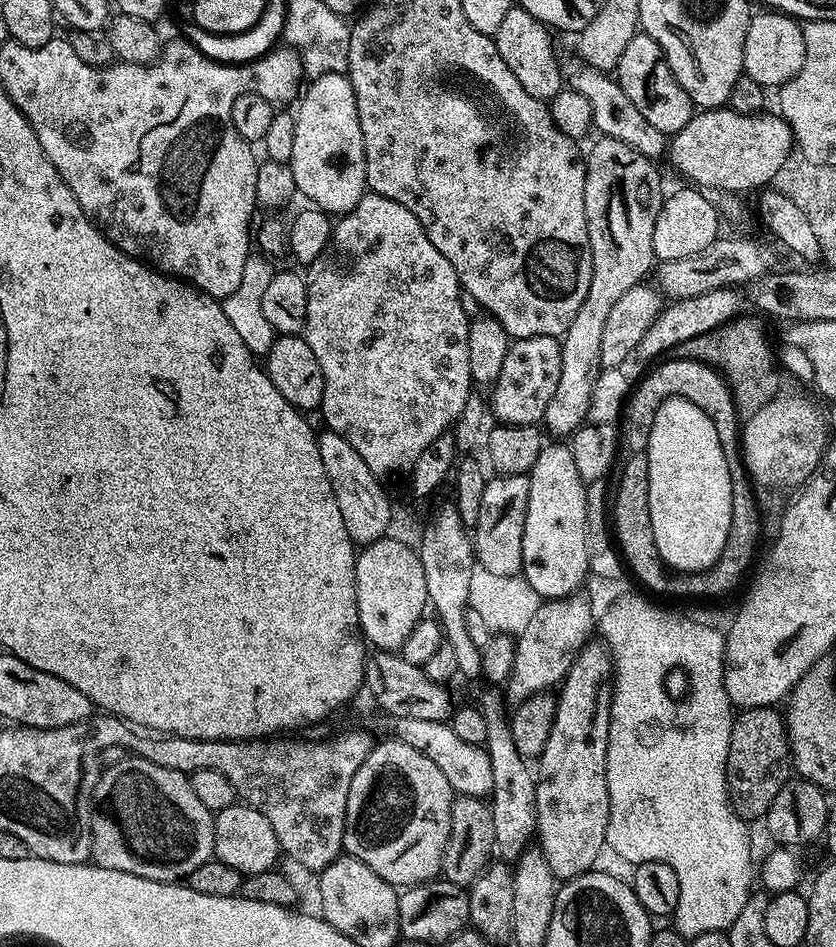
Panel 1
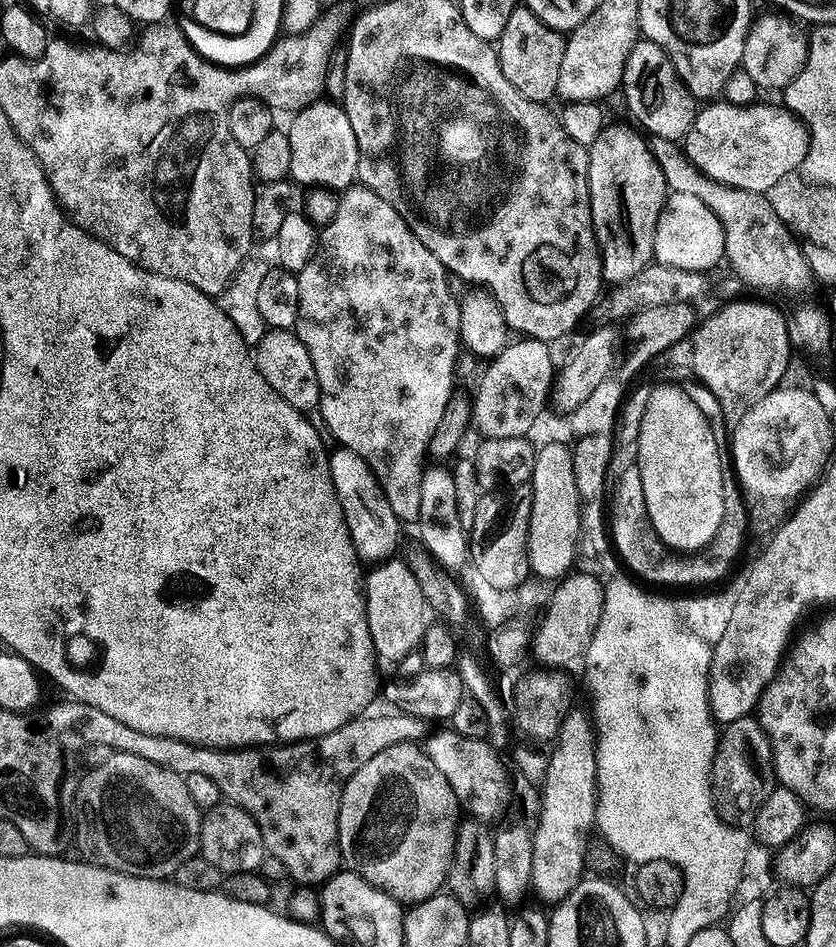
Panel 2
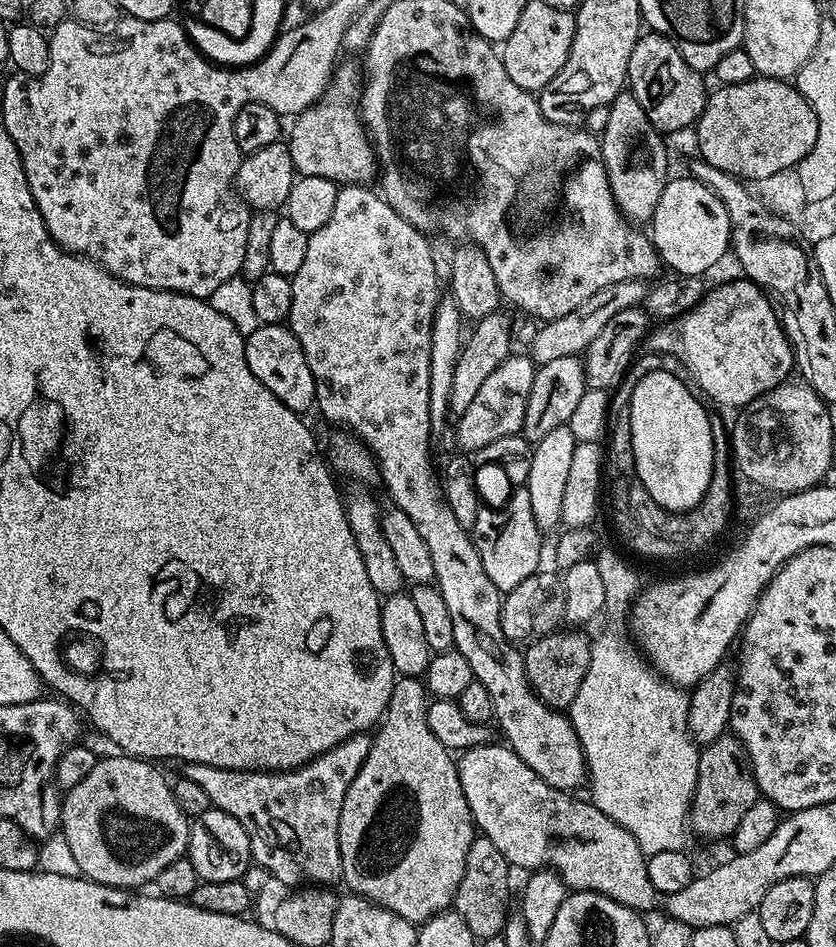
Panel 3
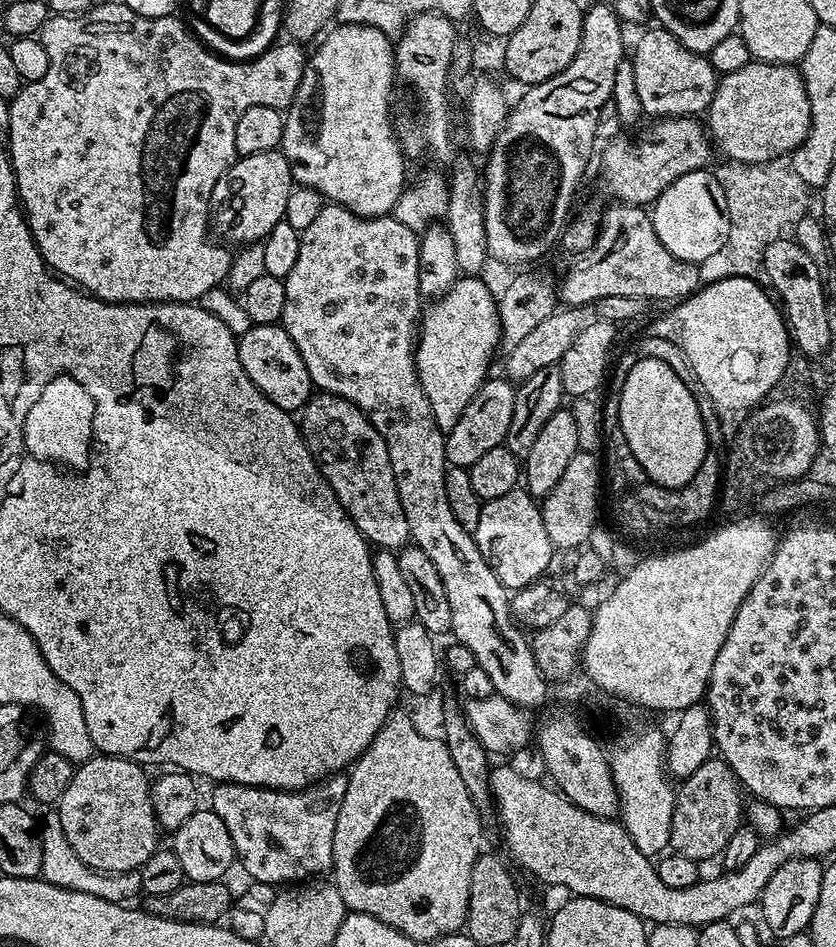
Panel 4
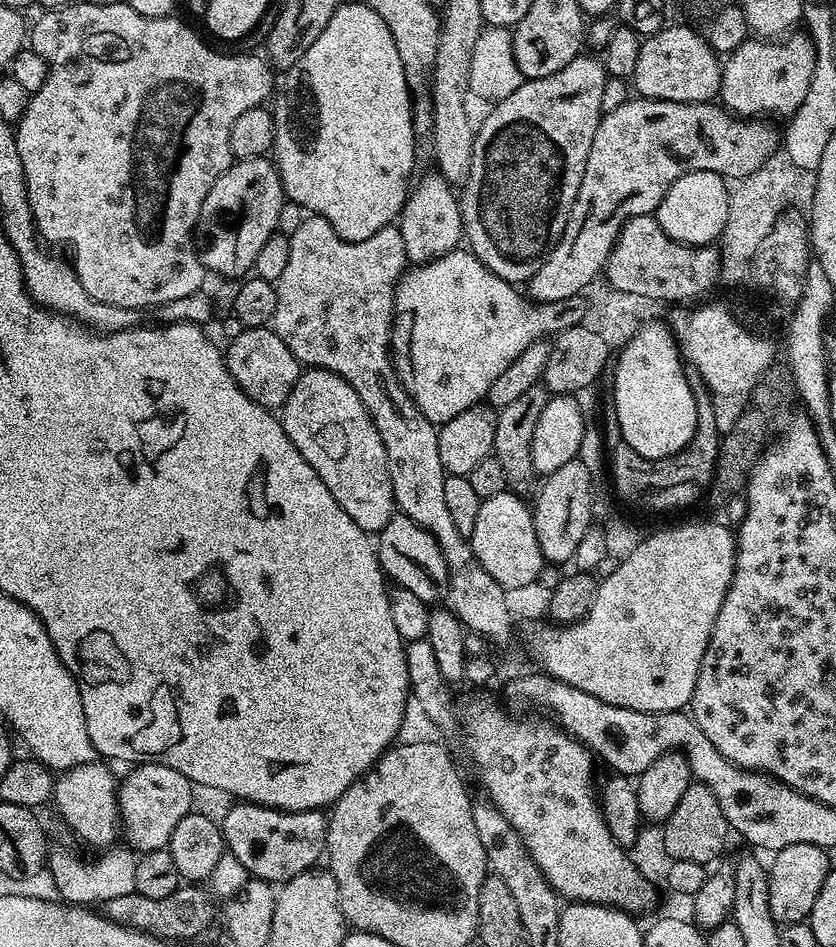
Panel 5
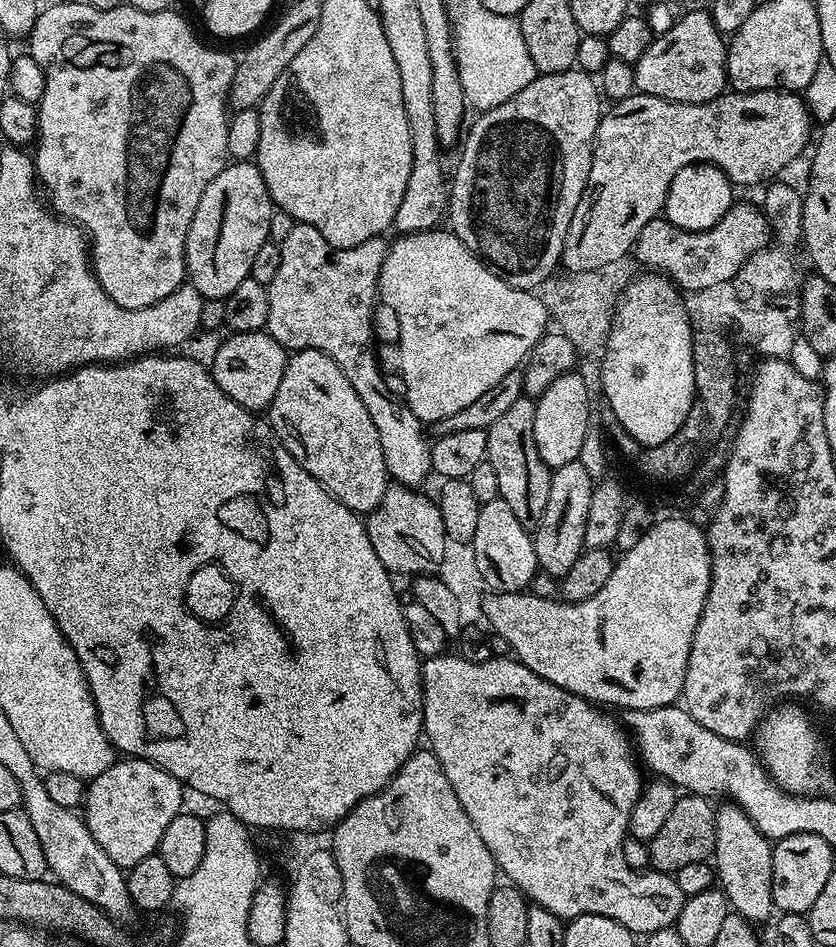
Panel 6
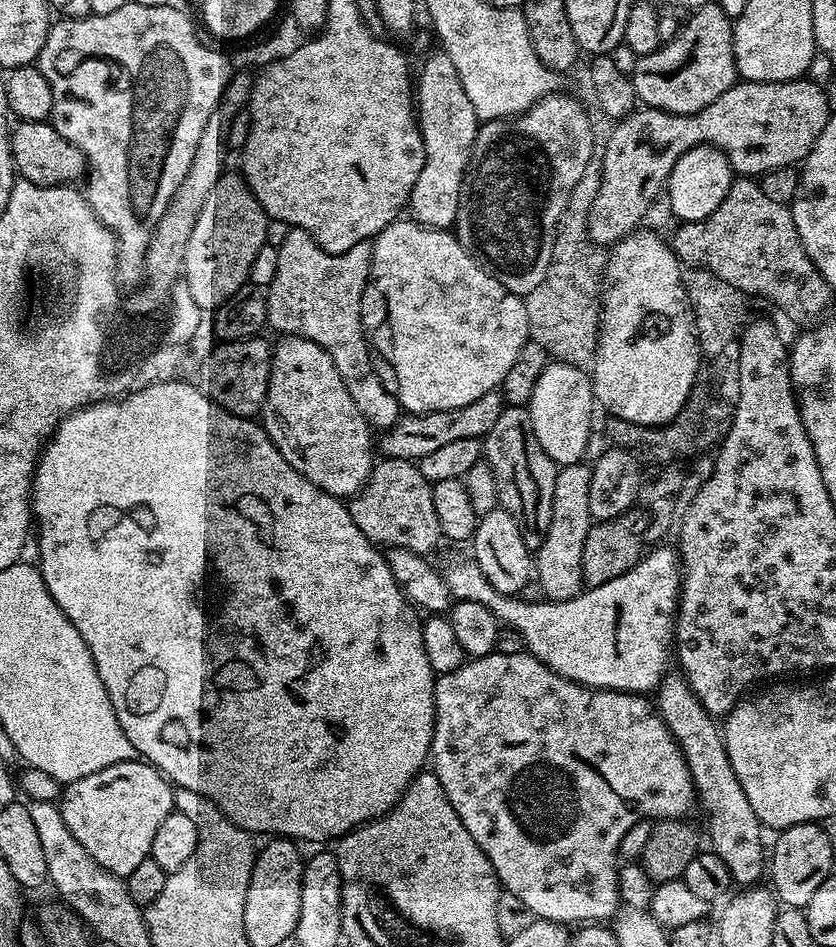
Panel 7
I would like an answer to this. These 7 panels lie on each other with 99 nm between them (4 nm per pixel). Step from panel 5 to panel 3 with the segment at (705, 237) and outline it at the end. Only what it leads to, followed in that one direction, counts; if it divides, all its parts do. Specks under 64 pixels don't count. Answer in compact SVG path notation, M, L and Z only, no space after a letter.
M680 174L669 179L662 190L662 198L658 198L658 206L650 221L650 239L656 251L660 253L661 261L673 268L673 273L683 276L703 276L704 272L713 266L718 258L729 255L732 238L732 223L726 214L726 206L714 190L710 190L701 180L696 180L690 174Z

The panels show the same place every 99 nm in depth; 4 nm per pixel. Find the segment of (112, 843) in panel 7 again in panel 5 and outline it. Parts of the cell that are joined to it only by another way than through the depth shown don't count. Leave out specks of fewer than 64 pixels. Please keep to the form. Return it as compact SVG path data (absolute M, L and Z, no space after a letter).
M138 764L129 772L132 773L118 784L123 839L128 839L126 844L129 849L140 854L167 849L170 834L174 834L178 822L193 811L194 785L178 774L178 770L170 770L170 766L161 764Z

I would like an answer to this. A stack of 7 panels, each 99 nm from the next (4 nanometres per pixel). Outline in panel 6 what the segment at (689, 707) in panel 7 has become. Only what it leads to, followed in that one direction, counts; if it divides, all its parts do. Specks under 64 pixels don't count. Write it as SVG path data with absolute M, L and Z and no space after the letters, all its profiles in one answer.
M721 803L716 808L716 851L714 853L714 876L728 899L731 911L759 926L763 920L773 919L772 903L772 845L750 822L750 818L736 804Z

